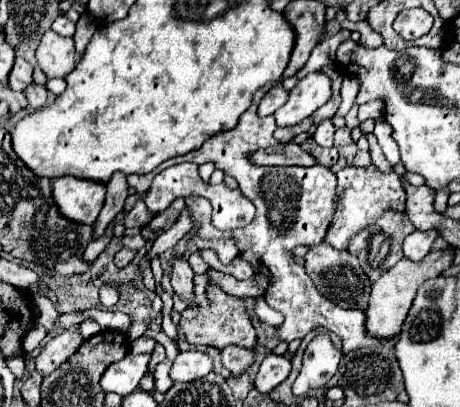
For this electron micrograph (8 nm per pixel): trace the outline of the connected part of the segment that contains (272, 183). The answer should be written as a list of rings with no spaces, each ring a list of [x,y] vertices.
[[[268,85],[256,93],[254,105],[240,117],[238,125],[226,133],[218,133],[210,137],[210,141],[204,141],[202,149],[194,149],[194,153],[186,153],[182,157],[172,157],[164,161],[152,173],[146,175],[128,175],[128,185],[134,187],[138,193],[148,191],[150,181],[156,177],[160,171],[170,167],[172,163],[180,161],[194,161],[198,165],[206,161],[214,161],[218,169],[222,169],[226,175],[232,175],[242,193],[256,205],[256,217],[254,221],[236,231],[222,233],[212,224],[211,215],[213,207],[209,200],[190,196],[185,199],[187,207],[192,213],[192,223],[198,229],[198,237],[202,239],[234,239],[240,257],[248,261],[254,269],[254,273],[262,273],[268,277],[268,289],[266,289],[266,301],[272,309],[280,311],[284,315],[284,323],[276,327],[276,337],[280,341],[294,341],[304,337],[310,329],[314,327],[326,327],[334,331],[342,341],[344,353],[350,353],[354,349],[370,347],[370,345],[390,345],[394,347],[398,341],[398,335],[392,339],[382,339],[382,337],[370,337],[366,333],[366,313],[358,309],[342,309],[322,297],[316,289],[316,285],[310,281],[306,275],[306,269],[300,267],[294,261],[292,249],[298,245],[318,245],[326,229],[330,225],[332,213],[334,213],[334,195],[336,195],[336,171],[326,169],[324,165],[314,165],[314,167],[260,167],[250,161],[250,153],[256,149],[274,147],[280,144],[274,138],[276,131],[276,121],[274,117],[264,117],[260,119],[256,115],[258,99],[274,85]]]

